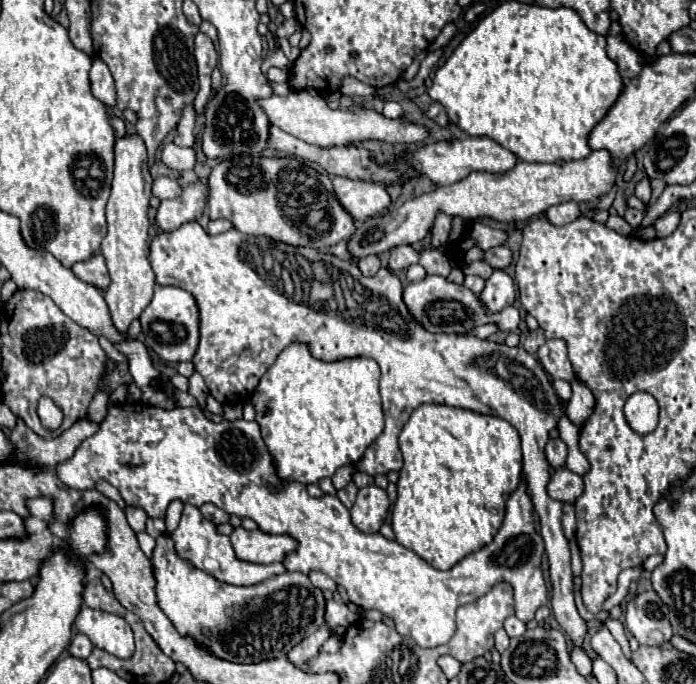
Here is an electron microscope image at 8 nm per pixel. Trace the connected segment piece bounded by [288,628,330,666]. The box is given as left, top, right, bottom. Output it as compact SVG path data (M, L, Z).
M322 628L318 632L314 632L312 636L304 638L300 644L296 644L290 652L288 652L288 660L294 664L294 666L304 666L306 662L310 662L318 652L320 652L320 646L324 644L324 640L328 638L328 630Z

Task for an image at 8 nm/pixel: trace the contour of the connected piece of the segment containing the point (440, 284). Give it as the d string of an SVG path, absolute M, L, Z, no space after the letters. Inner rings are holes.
M426 276L422 282L406 284L404 286L404 302L412 316L428 330L428 332L454 332L464 334L472 330L474 326L482 324L496 324L502 332L514 332L520 324L520 312L514 306L506 306L500 312L488 312L484 302L480 302L480 296L474 294L466 286L458 286L444 276Z

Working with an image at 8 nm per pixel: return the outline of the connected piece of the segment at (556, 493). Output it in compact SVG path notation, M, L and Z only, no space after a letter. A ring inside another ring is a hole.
M558 468L548 482L548 494L560 502L576 502L576 498L582 492L584 492L582 478L570 472L568 468Z

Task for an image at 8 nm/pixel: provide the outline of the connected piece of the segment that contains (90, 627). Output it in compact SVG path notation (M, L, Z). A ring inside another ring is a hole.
M82 606L74 626L78 632L86 634L96 648L102 648L118 658L130 658L134 654L132 628L116 614Z

